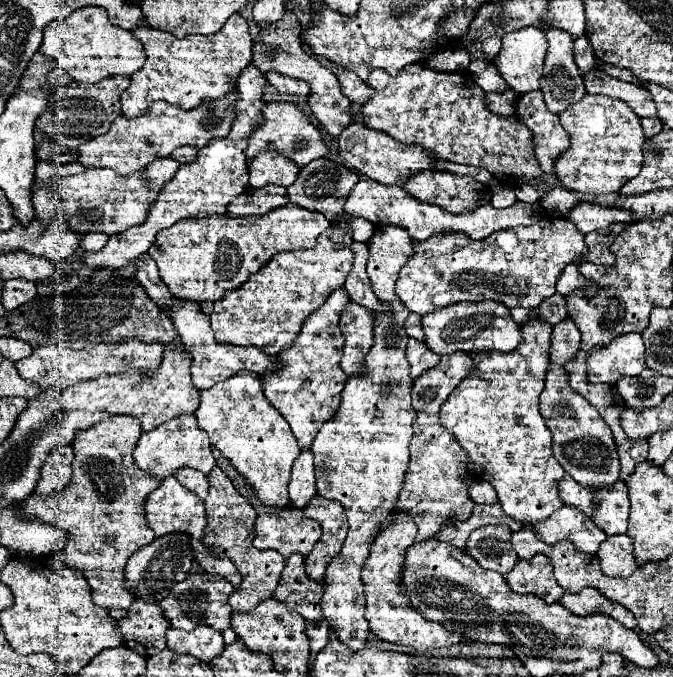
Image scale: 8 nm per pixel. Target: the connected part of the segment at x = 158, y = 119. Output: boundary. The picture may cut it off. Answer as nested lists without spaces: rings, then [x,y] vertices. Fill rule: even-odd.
[[[231,91],[227,99],[219,99],[219,103],[203,103],[203,107],[197,107],[195,111],[183,111],[181,107],[175,107],[167,101],[159,101],[153,103],[151,111],[139,119],[123,119],[123,115],[117,117],[105,135],[87,139],[73,151],[77,153],[77,161],[83,167],[109,167],[119,175],[143,173],[149,163],[161,157],[169,157],[173,149],[181,145],[193,145],[199,149],[205,147],[209,139],[227,135],[233,123],[233,103],[235,91]]]

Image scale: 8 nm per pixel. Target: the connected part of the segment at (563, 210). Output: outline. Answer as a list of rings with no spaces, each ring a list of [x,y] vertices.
[[[555,187],[553,191],[545,193],[543,199],[541,199],[541,203],[543,203],[543,207],[545,207],[547,211],[555,211],[555,213],[561,215],[561,217],[567,217],[567,211],[569,211],[571,207],[575,207],[577,201],[579,201],[577,195],[575,195],[573,191],[563,189],[563,187]]]

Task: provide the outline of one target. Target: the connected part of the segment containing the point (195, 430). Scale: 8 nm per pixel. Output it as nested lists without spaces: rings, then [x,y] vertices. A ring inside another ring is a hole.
[[[179,415],[179,417],[159,425],[157,429],[143,433],[135,447],[133,457],[135,457],[135,463],[139,465],[139,469],[147,471],[147,475],[157,481],[163,481],[165,477],[175,475],[183,467],[195,467],[195,469],[203,471],[205,475],[209,475],[215,467],[211,443],[207,439],[207,433],[197,427],[195,415]]]

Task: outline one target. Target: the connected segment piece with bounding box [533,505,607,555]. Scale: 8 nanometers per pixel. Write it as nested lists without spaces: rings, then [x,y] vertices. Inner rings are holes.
[[[565,505],[563,509],[555,511],[551,519],[535,523],[533,527],[545,543],[557,543],[569,539],[575,543],[579,551],[591,555],[595,555],[599,545],[607,539],[607,535],[603,535],[603,529],[599,529],[593,521],[587,519],[587,515],[583,515],[579,509],[571,505]]]

